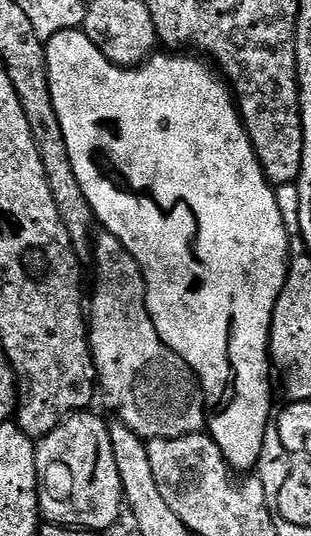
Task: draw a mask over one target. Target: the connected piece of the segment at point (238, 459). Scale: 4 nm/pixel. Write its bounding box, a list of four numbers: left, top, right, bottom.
[44,28,293,471]

